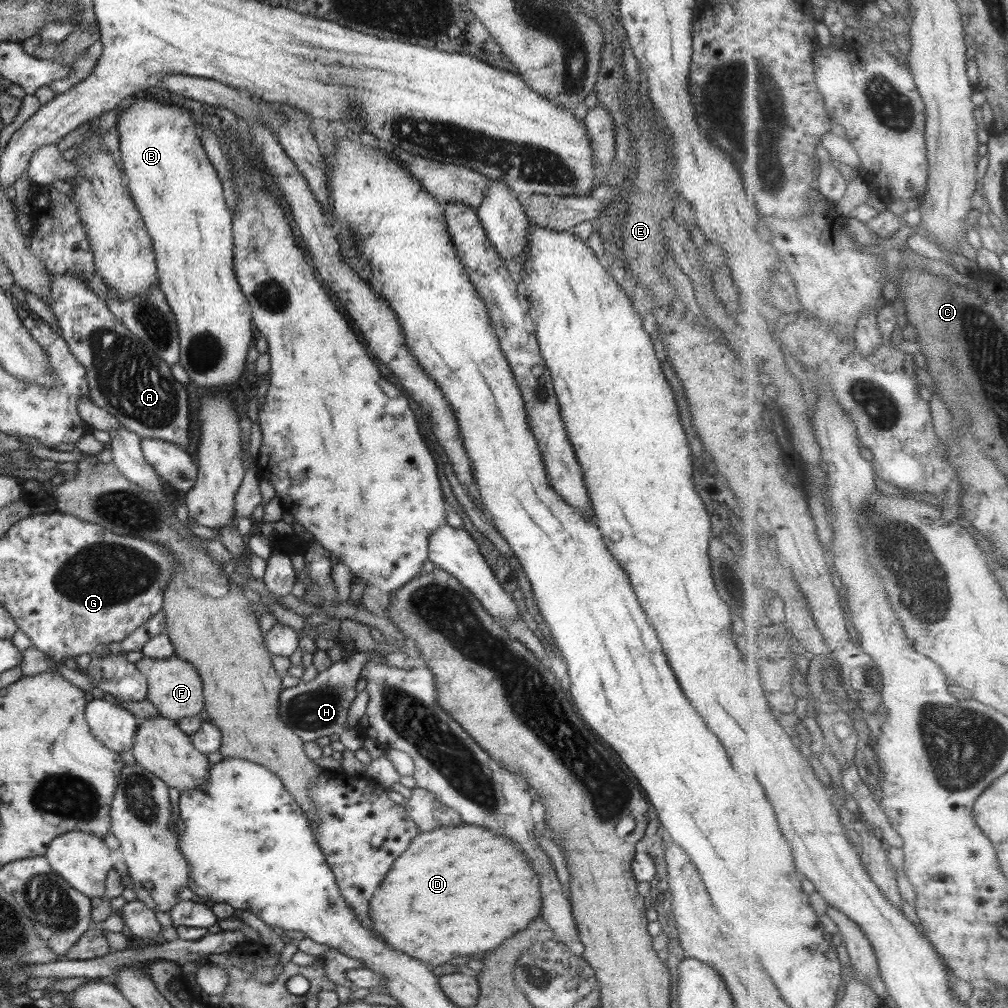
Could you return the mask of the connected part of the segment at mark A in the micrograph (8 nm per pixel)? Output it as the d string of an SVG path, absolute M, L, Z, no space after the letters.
M62 273L61 275L54 275L51 278L50 285L50 296L47 298L47 304L52 308L52 312L56 317L61 337L68 343L70 352L75 356L75 359L82 364L82 366L86 369L86 378L88 387L90 388L90 396L92 402L109 412L120 422L121 426L128 428L132 432L135 432L140 438L153 438L163 441L168 441L177 445L180 445L183 449L186 448L188 442L190 442L190 407L189 407L189 396L186 390L186 386L174 379L170 371L171 364L168 364L165 360L162 360L159 356L156 356L150 347L147 344L144 344L143 340L140 340L138 336L136 336L133 332L130 332L129 328L124 326L124 323L121 320L118 320L109 311L109 308L106 306L106 303L96 292L92 290L92 288L84 281L81 281L76 275L70 273Z

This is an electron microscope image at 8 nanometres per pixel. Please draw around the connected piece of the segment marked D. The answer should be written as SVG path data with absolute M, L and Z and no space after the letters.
M462 823L420 832L370 897L374 930L395 949L432 967L498 948L542 910L540 880L506 838Z

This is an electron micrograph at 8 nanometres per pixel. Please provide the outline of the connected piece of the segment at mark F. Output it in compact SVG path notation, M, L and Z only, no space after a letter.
M144 656L135 666L147 678L147 699L155 705L162 717L172 722L180 722L182 718L204 714L203 682L190 662L177 656L170 656L164 660Z

